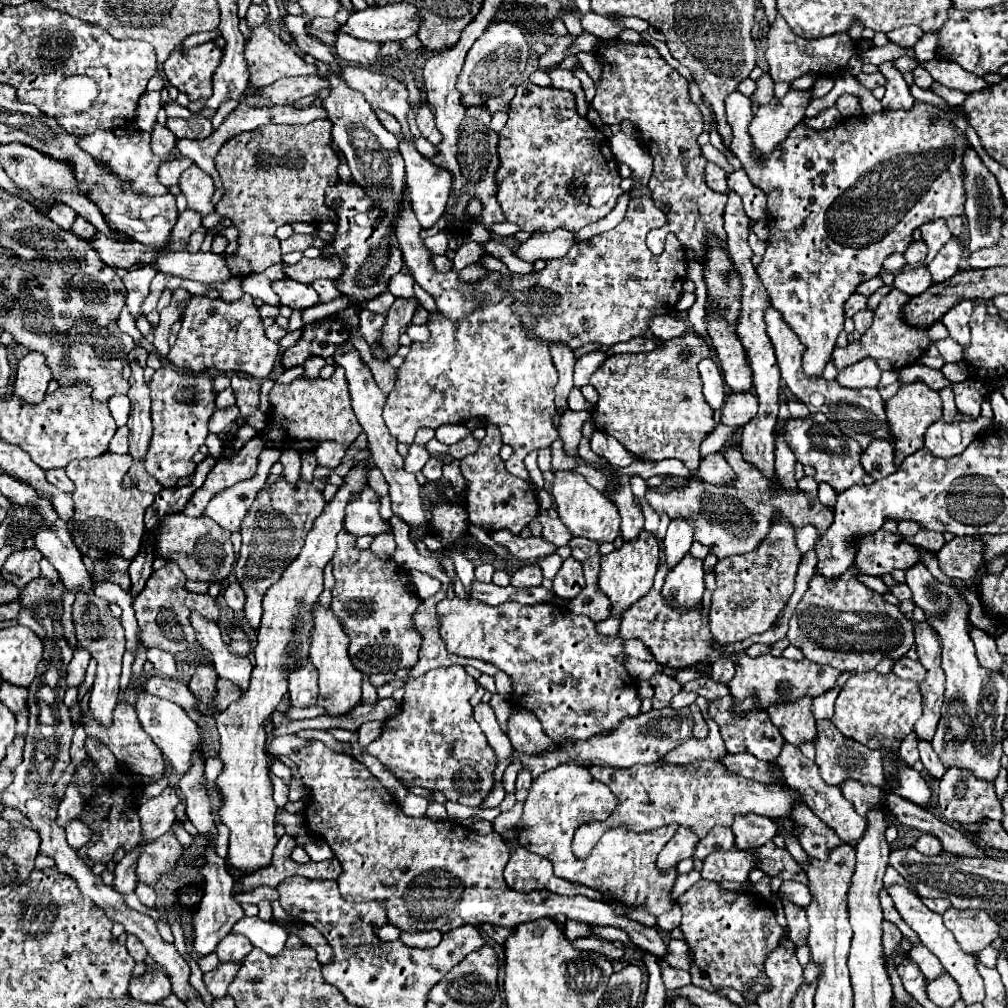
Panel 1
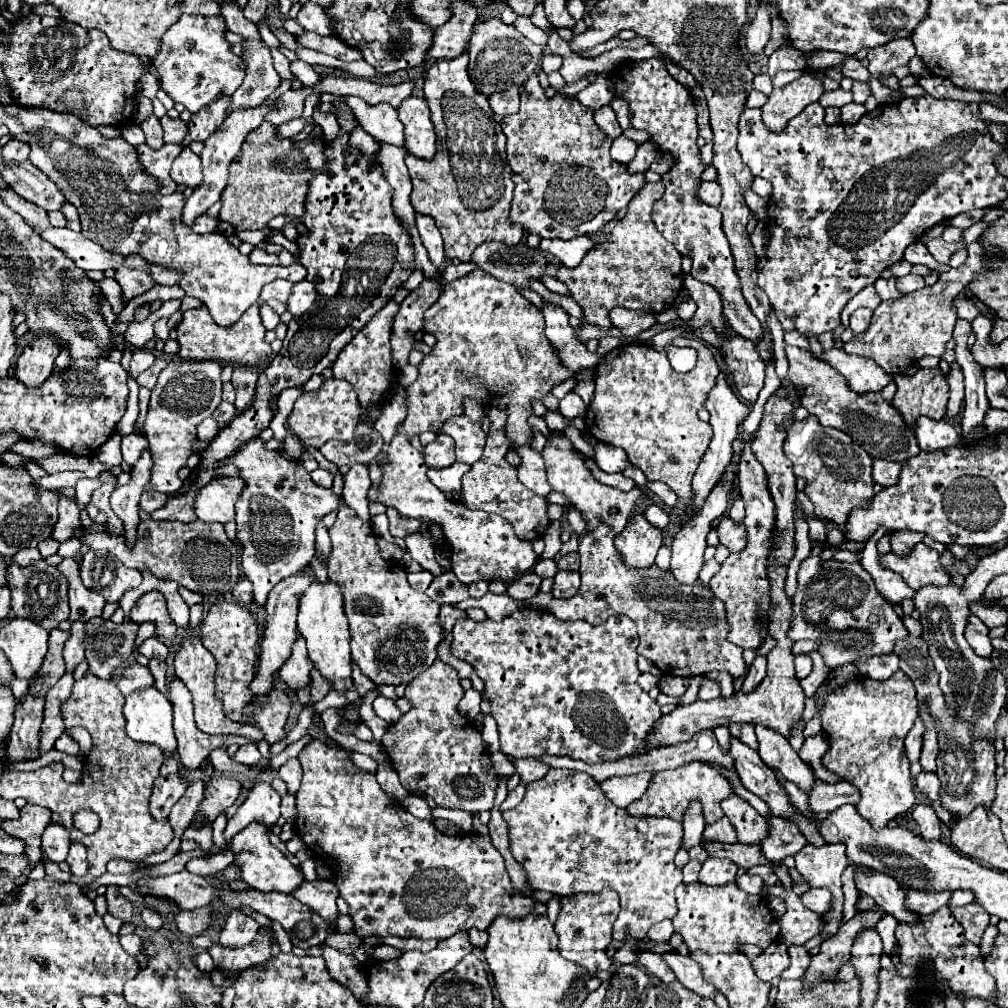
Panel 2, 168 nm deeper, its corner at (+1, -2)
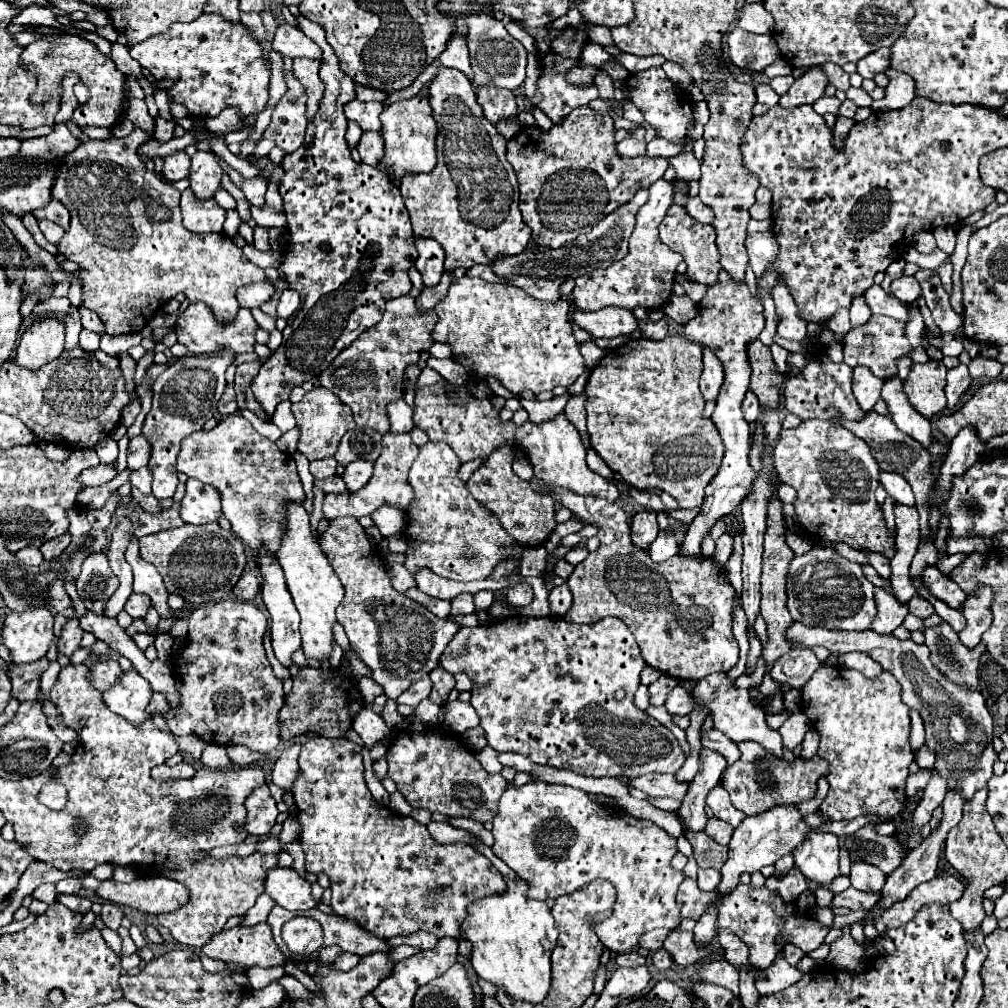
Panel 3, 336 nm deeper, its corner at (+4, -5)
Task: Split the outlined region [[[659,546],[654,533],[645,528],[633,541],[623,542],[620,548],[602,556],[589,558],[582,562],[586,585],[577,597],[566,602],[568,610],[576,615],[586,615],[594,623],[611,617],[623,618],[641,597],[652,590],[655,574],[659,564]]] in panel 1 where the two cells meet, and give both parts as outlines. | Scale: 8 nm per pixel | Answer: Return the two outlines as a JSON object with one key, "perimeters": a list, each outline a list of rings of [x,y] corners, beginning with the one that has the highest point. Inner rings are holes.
{"perimeters":[[[[645,528],[639,537],[633,541],[623,542],[620,548],[600,556],[600,571],[597,586],[601,593],[609,598],[611,603],[611,617],[623,618],[623,614],[630,609],[641,597],[647,596],[652,590],[655,574],[659,564],[659,546],[654,533],[649,533]]],[[[600,556],[582,562],[586,585],[577,597],[566,602],[568,610],[576,615],[586,615],[594,623],[610,616],[611,603],[597,586],[600,571]]]]}

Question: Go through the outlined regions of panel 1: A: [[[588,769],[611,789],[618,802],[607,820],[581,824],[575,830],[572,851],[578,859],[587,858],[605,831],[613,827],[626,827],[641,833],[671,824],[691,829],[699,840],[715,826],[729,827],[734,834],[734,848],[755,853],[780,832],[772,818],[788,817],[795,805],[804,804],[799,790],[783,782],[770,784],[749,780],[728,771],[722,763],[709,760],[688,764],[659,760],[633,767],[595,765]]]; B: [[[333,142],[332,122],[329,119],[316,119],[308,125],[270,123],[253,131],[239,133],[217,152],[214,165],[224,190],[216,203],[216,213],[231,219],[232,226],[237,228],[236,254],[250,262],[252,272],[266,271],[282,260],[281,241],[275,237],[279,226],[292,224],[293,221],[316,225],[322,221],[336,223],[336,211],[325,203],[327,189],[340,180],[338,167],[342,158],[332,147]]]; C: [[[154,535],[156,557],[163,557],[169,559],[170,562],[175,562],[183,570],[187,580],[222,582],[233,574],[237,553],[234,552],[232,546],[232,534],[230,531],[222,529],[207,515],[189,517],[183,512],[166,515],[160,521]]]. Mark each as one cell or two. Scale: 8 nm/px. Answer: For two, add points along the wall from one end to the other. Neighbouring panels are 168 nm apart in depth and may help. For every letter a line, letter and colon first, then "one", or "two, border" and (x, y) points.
A: two, border (771, 818), (754, 812), (738, 814), (731, 823), (731, 827)
B: one
C: one

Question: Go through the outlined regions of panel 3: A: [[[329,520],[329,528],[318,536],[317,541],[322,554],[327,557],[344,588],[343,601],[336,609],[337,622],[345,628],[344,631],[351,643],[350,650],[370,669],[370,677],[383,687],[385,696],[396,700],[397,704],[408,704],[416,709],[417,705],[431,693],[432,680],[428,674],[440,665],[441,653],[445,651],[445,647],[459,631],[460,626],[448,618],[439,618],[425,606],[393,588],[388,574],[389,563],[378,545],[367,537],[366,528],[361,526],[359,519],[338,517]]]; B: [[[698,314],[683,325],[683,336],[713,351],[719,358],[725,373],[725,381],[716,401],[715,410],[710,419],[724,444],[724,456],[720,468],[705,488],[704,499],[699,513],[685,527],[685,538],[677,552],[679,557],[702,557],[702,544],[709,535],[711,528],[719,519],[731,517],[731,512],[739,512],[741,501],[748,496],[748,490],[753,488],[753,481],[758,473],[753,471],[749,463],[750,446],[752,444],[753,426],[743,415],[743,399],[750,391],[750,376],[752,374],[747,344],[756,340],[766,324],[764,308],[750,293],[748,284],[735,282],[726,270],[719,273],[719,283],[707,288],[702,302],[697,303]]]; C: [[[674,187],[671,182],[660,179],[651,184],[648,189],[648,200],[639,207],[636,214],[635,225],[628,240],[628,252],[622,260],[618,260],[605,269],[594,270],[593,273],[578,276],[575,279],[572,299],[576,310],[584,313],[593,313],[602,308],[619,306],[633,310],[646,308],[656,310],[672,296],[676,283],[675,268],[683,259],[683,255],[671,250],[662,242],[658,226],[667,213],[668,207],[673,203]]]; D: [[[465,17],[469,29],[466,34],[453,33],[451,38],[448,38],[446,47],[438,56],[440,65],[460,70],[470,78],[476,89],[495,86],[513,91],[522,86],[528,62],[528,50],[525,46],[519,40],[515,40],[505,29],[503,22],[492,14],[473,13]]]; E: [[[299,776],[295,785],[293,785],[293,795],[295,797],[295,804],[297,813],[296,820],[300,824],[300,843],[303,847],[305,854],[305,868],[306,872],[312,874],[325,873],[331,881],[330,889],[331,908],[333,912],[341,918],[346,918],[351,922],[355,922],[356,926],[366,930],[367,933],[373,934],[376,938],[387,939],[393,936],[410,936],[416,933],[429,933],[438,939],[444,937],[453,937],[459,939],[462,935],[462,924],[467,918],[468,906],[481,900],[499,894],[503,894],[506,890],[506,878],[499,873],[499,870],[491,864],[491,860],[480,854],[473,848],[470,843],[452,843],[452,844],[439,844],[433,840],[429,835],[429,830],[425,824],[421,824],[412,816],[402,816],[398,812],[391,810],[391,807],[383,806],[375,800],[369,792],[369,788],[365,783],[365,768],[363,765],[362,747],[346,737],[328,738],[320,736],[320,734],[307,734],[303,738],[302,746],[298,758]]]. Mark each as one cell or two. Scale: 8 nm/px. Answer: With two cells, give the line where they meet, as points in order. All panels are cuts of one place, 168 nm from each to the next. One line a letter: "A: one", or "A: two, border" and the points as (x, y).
A: two, border (427, 674), (425, 673), (418, 679), (415, 679), (396, 699)
B: one
C: one
D: two, border (466, 34), (466, 46), (471, 69), (470, 78)
E: one

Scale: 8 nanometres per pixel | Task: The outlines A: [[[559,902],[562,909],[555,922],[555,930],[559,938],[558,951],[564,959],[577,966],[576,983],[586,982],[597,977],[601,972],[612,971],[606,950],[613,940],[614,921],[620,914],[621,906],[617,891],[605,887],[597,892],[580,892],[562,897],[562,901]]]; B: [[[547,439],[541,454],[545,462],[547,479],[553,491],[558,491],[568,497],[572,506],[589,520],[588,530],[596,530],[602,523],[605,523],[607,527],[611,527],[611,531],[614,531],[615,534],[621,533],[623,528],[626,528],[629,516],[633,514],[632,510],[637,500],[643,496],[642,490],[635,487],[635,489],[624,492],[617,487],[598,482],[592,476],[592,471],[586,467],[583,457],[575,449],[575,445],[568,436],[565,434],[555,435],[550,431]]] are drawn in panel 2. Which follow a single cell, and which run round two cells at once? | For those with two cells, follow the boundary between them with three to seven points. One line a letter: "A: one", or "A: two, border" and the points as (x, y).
A: one
B: one

